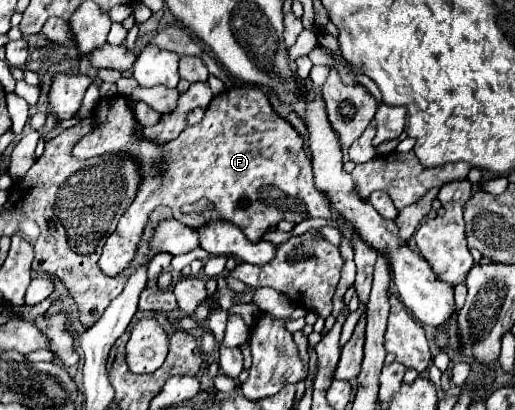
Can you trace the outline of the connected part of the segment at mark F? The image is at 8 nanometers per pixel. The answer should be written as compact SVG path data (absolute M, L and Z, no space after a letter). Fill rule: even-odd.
M234 86L226 92L222 92L220 96L214 96L210 106L206 108L202 122L186 128L178 138L170 140L168 144L152 144L148 138L144 138L142 126L134 118L128 98L122 94L102 98L92 114L96 120L96 128L88 136L78 140L78 144L72 148L72 156L78 160L88 160L94 156L120 152L120 154L128 154L128 158L132 158L140 168L140 188L138 188L136 200L128 206L128 210L124 212L124 216L118 222L118 228L106 240L102 256L98 260L100 270L108 276L120 276L130 266L130 262L134 260L134 254L138 250L140 238L144 234L144 228L148 224L148 216L158 206L172 208L174 218L194 230L202 228L212 218L232 222L252 242L260 242L262 234L280 220L298 224L308 218L326 218L326 220L334 218L334 208L332 208L328 196L314 186L312 160L304 152L302 136L272 110L266 94L254 86ZM202 196L214 202L214 210L202 212L202 214L184 210L184 206L196 202L196 198L202 198Z

